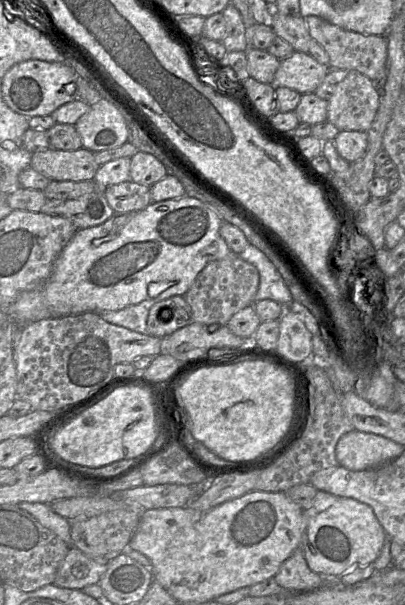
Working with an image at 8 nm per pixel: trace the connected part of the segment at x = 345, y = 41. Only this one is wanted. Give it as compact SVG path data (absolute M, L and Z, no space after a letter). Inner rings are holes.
M308 16L305 22L311 37L328 53L330 69L356 70L373 82L378 95L380 87L386 81L386 62L388 57L388 42L386 36L362 35L354 31L344 30L318 16Z

